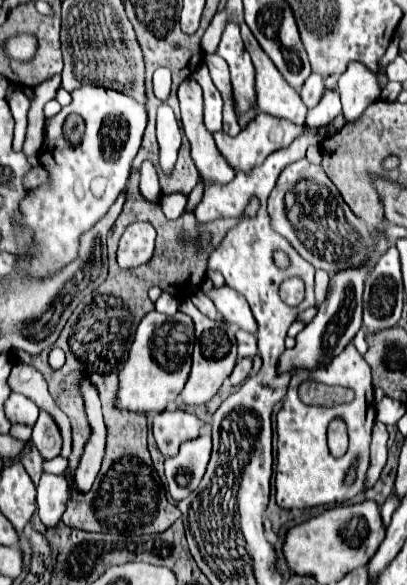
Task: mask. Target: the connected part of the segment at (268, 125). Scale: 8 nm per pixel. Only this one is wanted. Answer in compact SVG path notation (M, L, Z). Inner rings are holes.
M257 114L257 120L253 120L253 124L249 124L249 128L241 130L235 138L229 136L229 134L225 134L225 132L215 132L213 136L215 136L215 144L217 144L219 152L223 154L223 158L227 160L227 164L229 164L235 172L245 172L245 174L249 174L255 166L263 164L265 158L267 158L273 150L289 144L289 142L291 142L293 138L297 138L299 134L301 134L301 128L297 128L295 124L289 124L287 120L277 120L277 118L271 118L271 116L265 116L265 114Z

